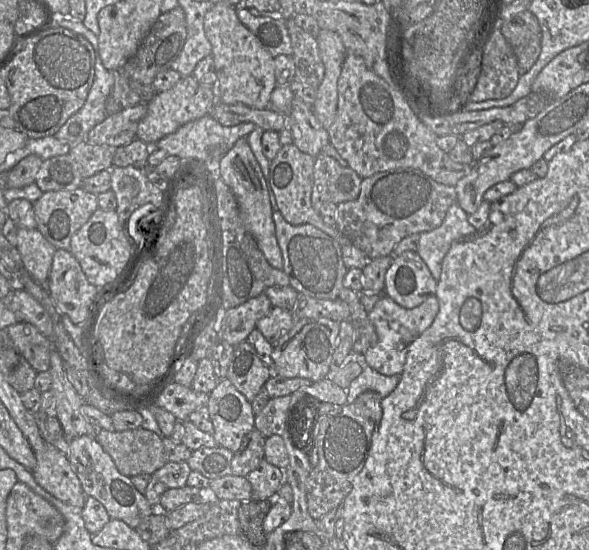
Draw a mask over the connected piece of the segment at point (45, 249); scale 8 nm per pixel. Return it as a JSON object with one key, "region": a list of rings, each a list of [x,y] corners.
{"region":[[[20,228],[17,231],[17,250],[29,275],[46,285],[55,251],[57,250],[38,229]]]}

